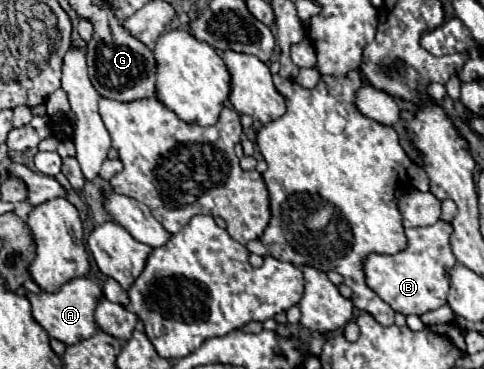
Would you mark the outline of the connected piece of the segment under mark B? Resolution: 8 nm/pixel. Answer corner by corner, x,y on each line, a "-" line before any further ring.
438,220
432,226
406,228
408,246
390,256
390,254
368,254
364,260
364,276
370,290
374,290
392,310
402,312
404,316
416,314
422,316
430,310
436,310
446,304
446,288
450,286
448,272
456,264
456,258
448,244
450,224

